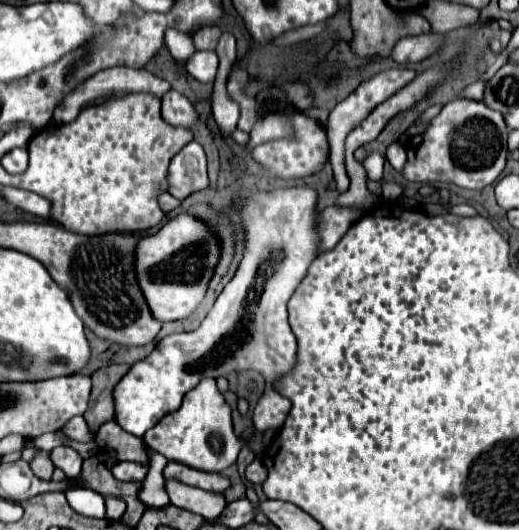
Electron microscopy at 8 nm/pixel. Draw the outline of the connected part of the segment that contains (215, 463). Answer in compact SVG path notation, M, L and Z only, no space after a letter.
M212 378L202 380L194 390L186 392L182 406L174 414L166 414L158 426L150 428L144 434L144 444L166 456L168 460L182 462L184 466L196 470L210 470L210 472L224 472L232 466L238 458L238 452L247 445L232 430L232 416L230 406L226 404L224 396L218 392L216 382Z

